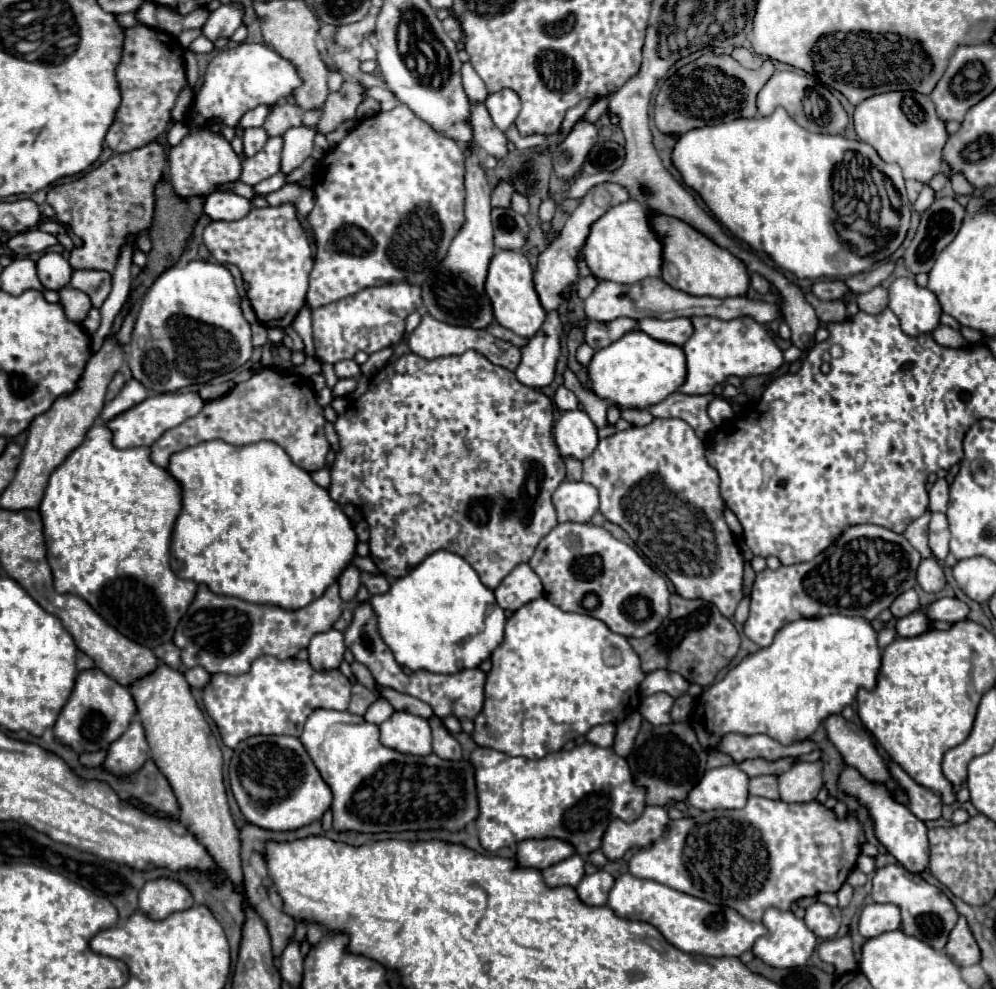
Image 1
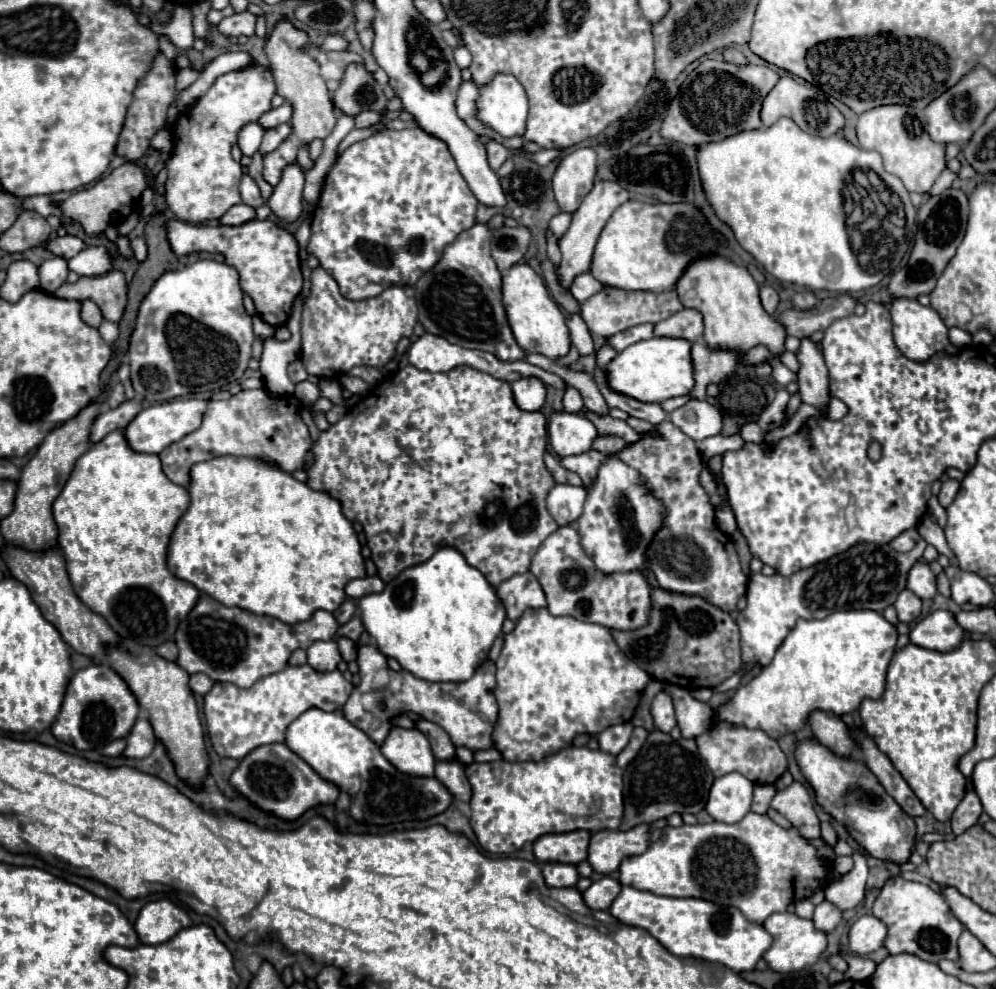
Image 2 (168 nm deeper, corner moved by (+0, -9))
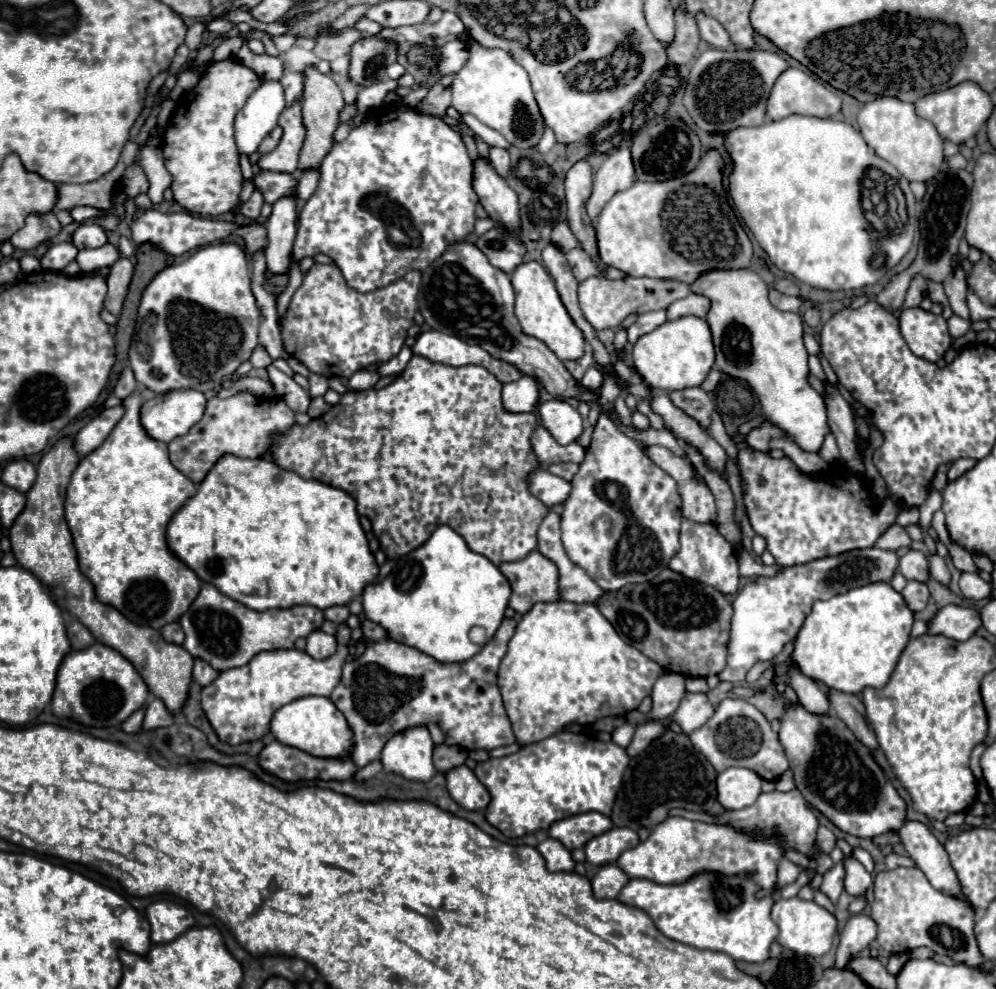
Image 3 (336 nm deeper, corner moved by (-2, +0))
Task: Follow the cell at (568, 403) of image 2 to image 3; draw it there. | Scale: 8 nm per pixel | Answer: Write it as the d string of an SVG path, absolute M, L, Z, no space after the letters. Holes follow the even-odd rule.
M590 367L590 369L584 373L580 385L588 387L588 389L596 389L596 387L602 385L602 381L604 381L604 373L602 373L600 369L596 369L596 367Z

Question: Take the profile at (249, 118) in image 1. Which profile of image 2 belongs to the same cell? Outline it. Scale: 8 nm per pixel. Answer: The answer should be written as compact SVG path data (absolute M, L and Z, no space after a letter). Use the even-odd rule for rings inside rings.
M284 102L280 108L274 108L270 112L266 112L264 116L260 116L260 124L264 128L274 128L278 124L286 124L292 118L292 104Z

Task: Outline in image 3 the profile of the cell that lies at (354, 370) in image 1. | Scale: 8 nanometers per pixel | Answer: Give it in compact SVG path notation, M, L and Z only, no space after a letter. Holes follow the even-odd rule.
M360 369L356 371L350 379L348 379L348 385L350 389L354 391L362 391L362 389L372 389L376 383L378 383L380 375L376 371L368 371L368 369Z

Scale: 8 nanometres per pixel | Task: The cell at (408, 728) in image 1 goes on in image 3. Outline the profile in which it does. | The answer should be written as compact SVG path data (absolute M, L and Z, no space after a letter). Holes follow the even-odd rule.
M410 727L388 739L382 749L382 765L388 773L396 773L414 781L430 781L436 773L432 763L434 743L426 727Z

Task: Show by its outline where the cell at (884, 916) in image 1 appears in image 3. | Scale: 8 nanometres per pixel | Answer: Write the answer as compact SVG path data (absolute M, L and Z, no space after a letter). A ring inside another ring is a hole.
M866 913L852 915L844 931L840 933L840 945L836 951L836 967L842 969L848 963L850 955L856 955L862 949L866 949L876 939L876 931L878 927L870 915Z

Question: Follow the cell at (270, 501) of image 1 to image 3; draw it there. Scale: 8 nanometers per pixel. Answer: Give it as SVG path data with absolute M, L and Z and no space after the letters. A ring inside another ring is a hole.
M222 455L212 465L212 469L204 477L204 481L198 485L196 495L190 497L180 507L180 511L172 517L172 521L168 525L168 547L202 581L214 585L220 593L228 595L230 599L236 599L238 603L244 603L246 607L252 607L254 611L290 609L290 607L296 607L296 605L312 605L312 607L318 607L318 609L328 609L332 605L346 605L354 597L362 595L364 587L368 583L372 583L374 577L378 575L378 565L374 561L374 555L370 553L366 533L364 533L364 529L360 527L360 521L358 521L356 501L346 491L340 491L340 489L336 489L332 485L326 485L322 481L316 481L316 479L302 479L298 473L286 471L286 469L278 467L274 461L264 459L264 457L260 457L260 459L242 459L242 457L236 457L236 455Z

